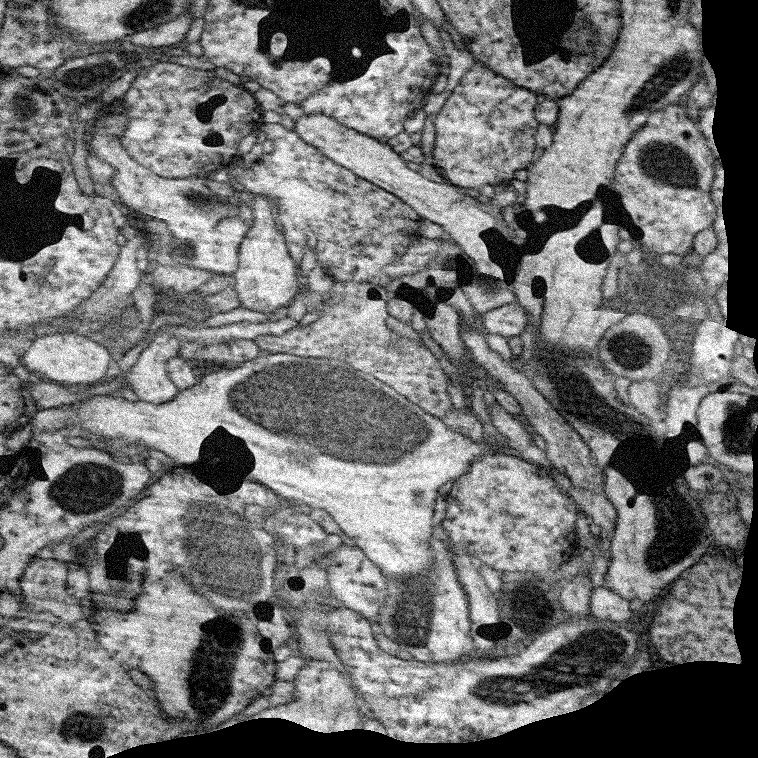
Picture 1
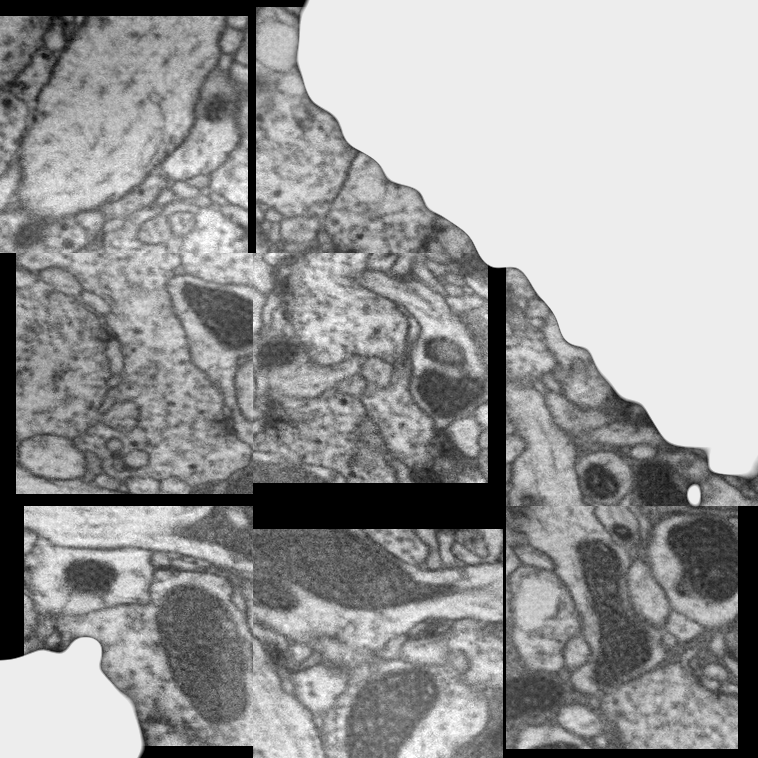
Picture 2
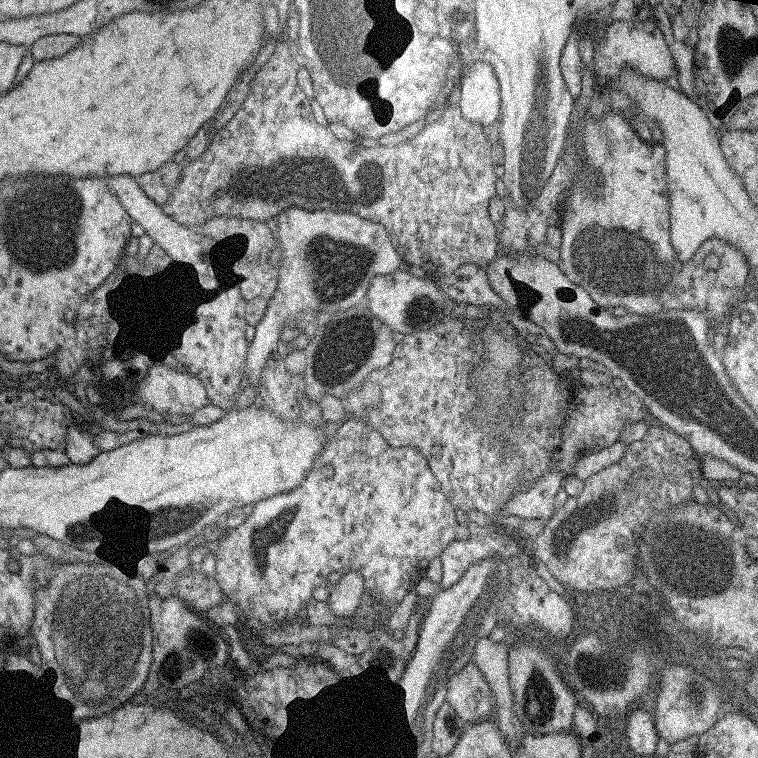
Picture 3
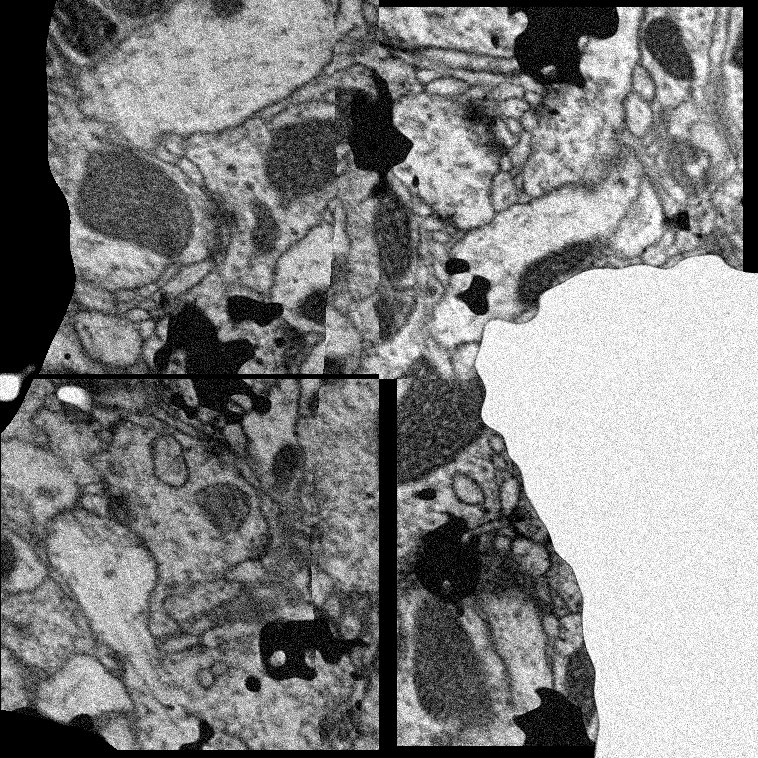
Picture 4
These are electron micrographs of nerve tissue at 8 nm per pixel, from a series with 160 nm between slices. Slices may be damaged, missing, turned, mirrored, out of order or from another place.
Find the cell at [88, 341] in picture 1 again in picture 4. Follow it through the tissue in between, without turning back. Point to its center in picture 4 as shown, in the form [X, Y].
[113, 341]

